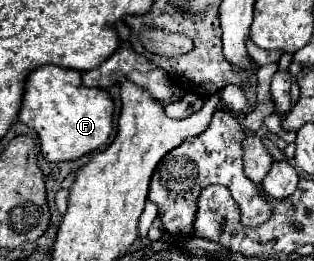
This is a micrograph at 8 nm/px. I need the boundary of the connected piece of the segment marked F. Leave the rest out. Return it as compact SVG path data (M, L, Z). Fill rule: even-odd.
M40 66L26 78L18 118L22 124L36 130L40 152L48 162L64 162L96 152L108 144L112 134L112 112L114 102L110 94L102 88L86 88L78 70Z

